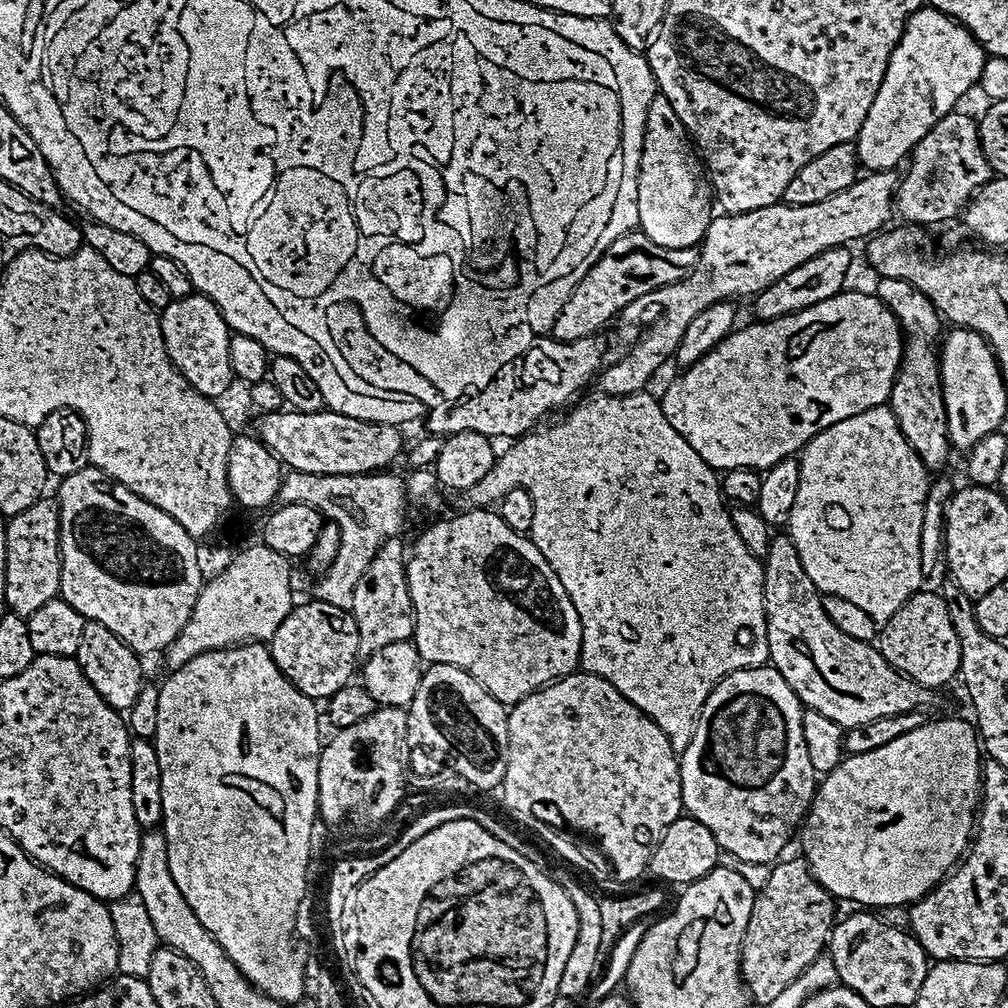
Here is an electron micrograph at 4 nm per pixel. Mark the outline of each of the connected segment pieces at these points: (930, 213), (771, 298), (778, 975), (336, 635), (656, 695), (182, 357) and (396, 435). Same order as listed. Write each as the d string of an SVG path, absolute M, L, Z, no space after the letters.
M954 111L939 120L926 134L926 138L919 140L915 148L912 149L907 164L908 169L905 170L904 176L902 172L896 185L894 208L898 216L904 219L901 221L912 226L940 224L943 220L954 219L956 215L957 219L972 203L972 197L975 196L976 191L988 183L994 175L990 162L982 150L977 121Z
M848 246L838 248L827 248L825 252L818 253L814 258L802 262L790 274L782 274L770 286L766 286L756 293L754 303L756 303L757 321L773 320L779 316L790 316L793 312L801 312L803 308L814 306L831 296L845 291L848 280L848 271L852 268L852 251Z
M807 859L784 860L771 865L771 872L766 878L766 884L756 892L756 901L750 910L750 922L744 931L744 940L740 943L740 975L749 997L752 996L766 1006L810 966L825 951L834 927L834 917L837 915L837 901L816 881L812 871L808 869Z
M312 598L309 604L297 603L282 626L274 630L270 651L278 670L282 670L284 677L298 691L317 702L324 702L329 696L342 690L342 686L349 684L353 679L352 671L355 668L357 671L360 656L358 626L351 611Z
M645 390L634 394L626 394L625 396L597 395L598 398L593 404L584 404L581 408L574 409L569 414L568 420L562 421L560 428L554 429L553 432L544 432L541 436L533 435L531 438L517 439L513 443L516 445L505 456L503 453L497 459L496 464L490 470L490 474L486 474L486 478L482 478L482 482L478 482L474 486L470 486L465 492L459 493L458 500L461 500L464 503L463 507L468 510L477 506L488 506L493 503L494 498L499 498L502 494L506 494L506 490L517 486L524 488L526 494L530 494L530 498L534 498L534 526L532 527L530 538L538 546L538 550L542 550L542 558L546 558L546 562L550 562L550 570L554 570L554 574L558 574L558 582L562 582L562 586L566 586L566 594L570 594L570 602L574 602L574 610L578 610L578 618L582 622L580 668L583 671L592 672L595 676L601 676L606 682L610 682L610 686L617 688L631 704L638 706L638 710L645 712L662 730L662 734L666 734L670 746L677 754L682 754L686 750L686 746L690 746L690 738L694 738L696 719L700 717L702 706L706 702L710 690L714 688L717 682L736 669L761 667L769 661L768 621L764 606L764 568L761 559L750 554L750 550L746 549L746 544L742 541L741 535L732 526L732 518L720 491L720 480L717 473L696 453L694 446L690 446L690 442L686 442L686 438L682 438L682 434L678 434L678 430L674 430L674 426L670 426L670 422L662 414L659 399L655 395L652 397L650 393L651 391Z
M193 294L181 300L172 300L159 313L160 329L170 362L180 372L182 378L198 394L209 398L220 395L234 384L230 366L230 325L220 313L220 307L209 296Z
M281 410L279 412L261 412L255 417L254 434L280 460L285 469L293 473L316 475L366 475L383 473L391 469L396 459L401 459L404 440L400 437L401 429L395 424L375 424L369 420L350 418L341 412L322 411L314 414Z

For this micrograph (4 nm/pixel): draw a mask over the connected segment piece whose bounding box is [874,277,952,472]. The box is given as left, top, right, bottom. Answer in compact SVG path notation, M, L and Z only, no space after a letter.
M879 277L874 294L895 315L905 335L904 356L889 396L889 407L903 436L929 471L935 472L946 462L952 447L948 438L948 419L941 394L938 343L942 336L942 317L936 307L912 283L902 279Z

